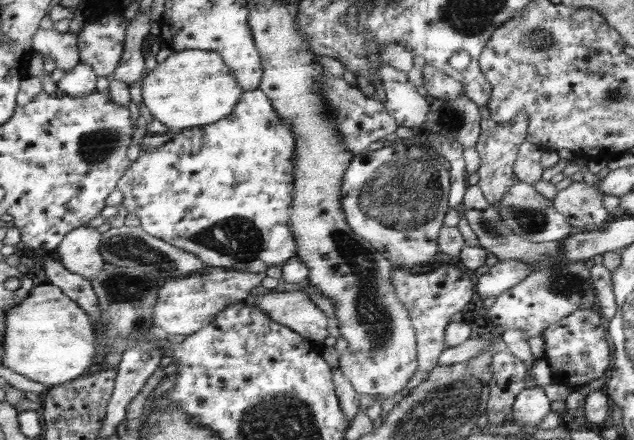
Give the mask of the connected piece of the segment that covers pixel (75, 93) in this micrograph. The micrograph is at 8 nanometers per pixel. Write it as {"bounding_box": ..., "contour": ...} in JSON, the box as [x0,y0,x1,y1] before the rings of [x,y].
{"bounding_box":[56,61,97,97],"contour":[[[79,61],[56,84],[58,88],[64,93],[70,94],[71,97],[90,97],[92,93],[97,92],[97,75],[91,65]]]}

